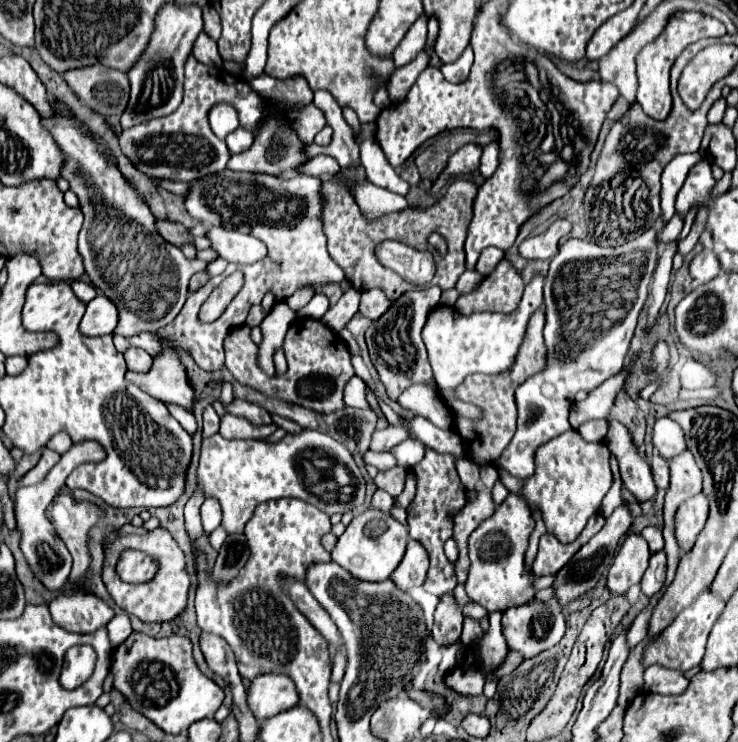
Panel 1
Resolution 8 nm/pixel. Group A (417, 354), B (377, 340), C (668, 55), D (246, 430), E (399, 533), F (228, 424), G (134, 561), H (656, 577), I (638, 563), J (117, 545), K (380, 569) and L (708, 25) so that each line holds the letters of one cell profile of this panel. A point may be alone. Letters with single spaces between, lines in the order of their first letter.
A B
C L
D F
E K
G
H
I
J

